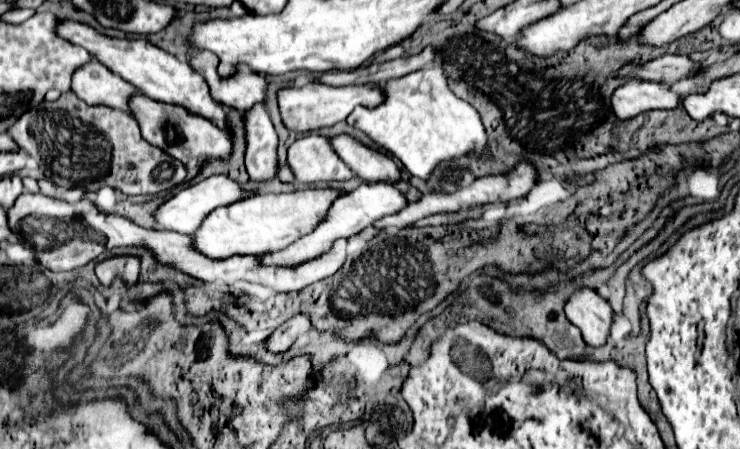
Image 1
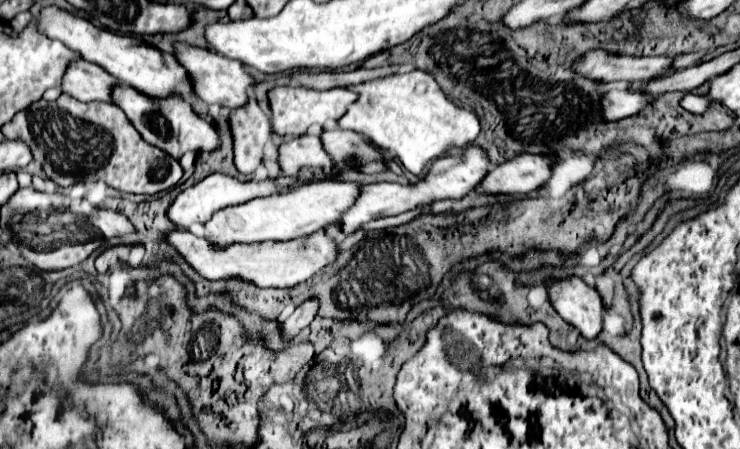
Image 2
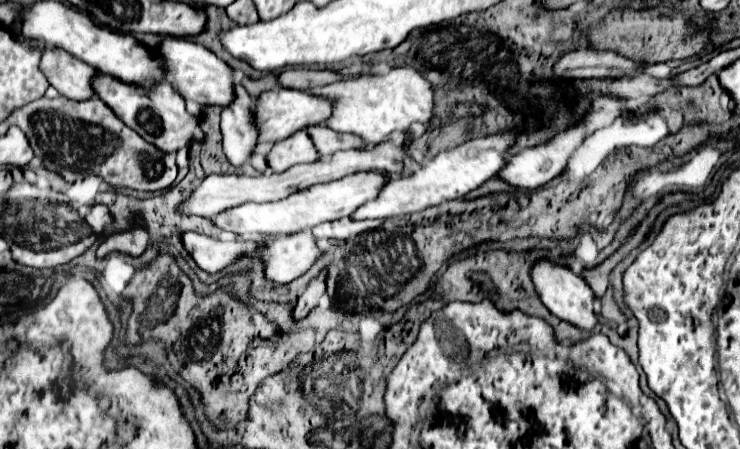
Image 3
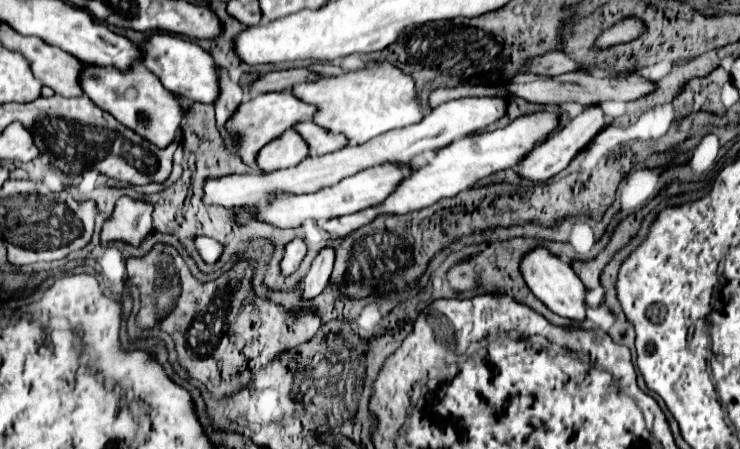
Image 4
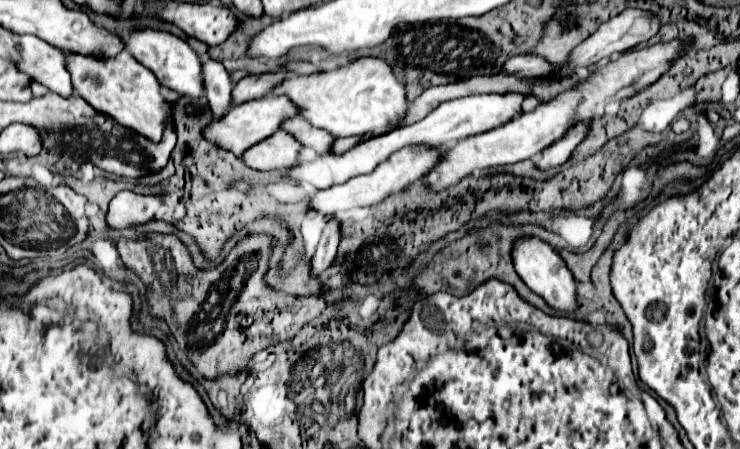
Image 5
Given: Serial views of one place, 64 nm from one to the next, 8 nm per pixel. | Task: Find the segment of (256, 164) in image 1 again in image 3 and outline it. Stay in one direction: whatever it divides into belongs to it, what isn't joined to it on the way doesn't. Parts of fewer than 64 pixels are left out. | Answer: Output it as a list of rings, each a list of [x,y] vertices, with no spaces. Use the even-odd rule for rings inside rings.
[[[236,84],[236,100],[232,100],[232,104],[224,106],[220,112],[224,154],[234,166],[248,162],[256,146],[258,132],[252,118],[252,104],[254,100],[246,88],[242,84]]]

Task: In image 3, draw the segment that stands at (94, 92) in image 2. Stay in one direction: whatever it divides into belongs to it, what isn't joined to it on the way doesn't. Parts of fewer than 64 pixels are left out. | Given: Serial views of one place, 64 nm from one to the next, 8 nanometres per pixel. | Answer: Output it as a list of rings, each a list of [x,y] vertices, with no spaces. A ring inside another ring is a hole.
[[[44,48],[40,70],[48,76],[50,86],[54,86],[62,96],[72,100],[88,100],[94,96],[90,80],[96,76],[96,68],[60,48]]]

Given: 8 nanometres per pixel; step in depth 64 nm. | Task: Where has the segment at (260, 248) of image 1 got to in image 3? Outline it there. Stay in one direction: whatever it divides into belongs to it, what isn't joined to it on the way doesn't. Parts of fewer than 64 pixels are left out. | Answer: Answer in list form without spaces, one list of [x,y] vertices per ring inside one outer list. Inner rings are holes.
[[[360,172],[360,174],[350,174],[342,180],[334,180],[328,184],[316,184],[308,190],[290,194],[284,200],[276,202],[266,202],[266,204],[242,204],[230,210],[224,210],[216,214],[214,222],[222,230],[236,232],[244,238],[252,234],[268,234],[268,236],[286,236],[286,234],[296,234],[306,228],[314,228],[320,222],[330,222],[338,220],[344,216],[350,216],[360,204],[366,204],[368,200],[376,198],[376,192],[380,192],[380,184],[386,184],[390,178],[380,174],[380,172]]]

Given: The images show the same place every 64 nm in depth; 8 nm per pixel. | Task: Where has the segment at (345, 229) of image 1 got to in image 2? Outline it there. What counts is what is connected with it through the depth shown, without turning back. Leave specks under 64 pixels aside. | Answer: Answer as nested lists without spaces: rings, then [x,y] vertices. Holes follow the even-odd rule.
[[[468,144],[468,148],[464,148],[464,154],[460,156],[440,156],[440,160],[436,160],[426,172],[426,176],[418,178],[416,184],[398,184],[398,182],[368,184],[362,188],[362,194],[356,200],[356,204],[342,214],[340,218],[342,230],[346,234],[352,234],[358,226],[370,220],[376,220],[376,218],[398,216],[402,212],[410,212],[410,210],[416,210],[418,206],[432,204],[432,202],[446,200],[446,198],[460,200],[466,194],[470,194],[476,188],[476,184],[480,184],[480,180],[484,180],[488,170],[490,170],[488,152],[476,144]]]

